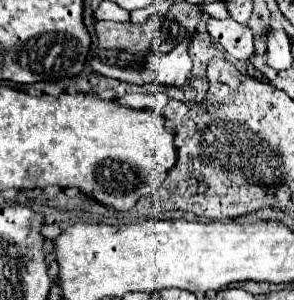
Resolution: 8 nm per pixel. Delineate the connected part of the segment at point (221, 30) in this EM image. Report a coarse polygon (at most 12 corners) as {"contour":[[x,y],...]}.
{"contour":[[208,21],[208,33],[234,57],[250,59],[252,31],[246,25]]}

